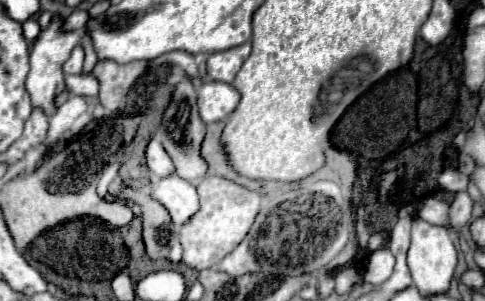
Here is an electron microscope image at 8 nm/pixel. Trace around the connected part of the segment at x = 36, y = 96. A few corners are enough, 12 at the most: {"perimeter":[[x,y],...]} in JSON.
{"perimeter":[[60,18],[30,50],[26,90],[32,106],[52,118],[66,90],[62,64],[80,34]]}

